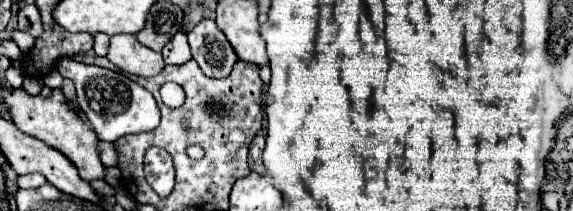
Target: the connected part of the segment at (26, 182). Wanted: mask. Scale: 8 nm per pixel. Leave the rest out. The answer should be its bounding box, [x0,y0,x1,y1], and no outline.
[17,174,47,188]

